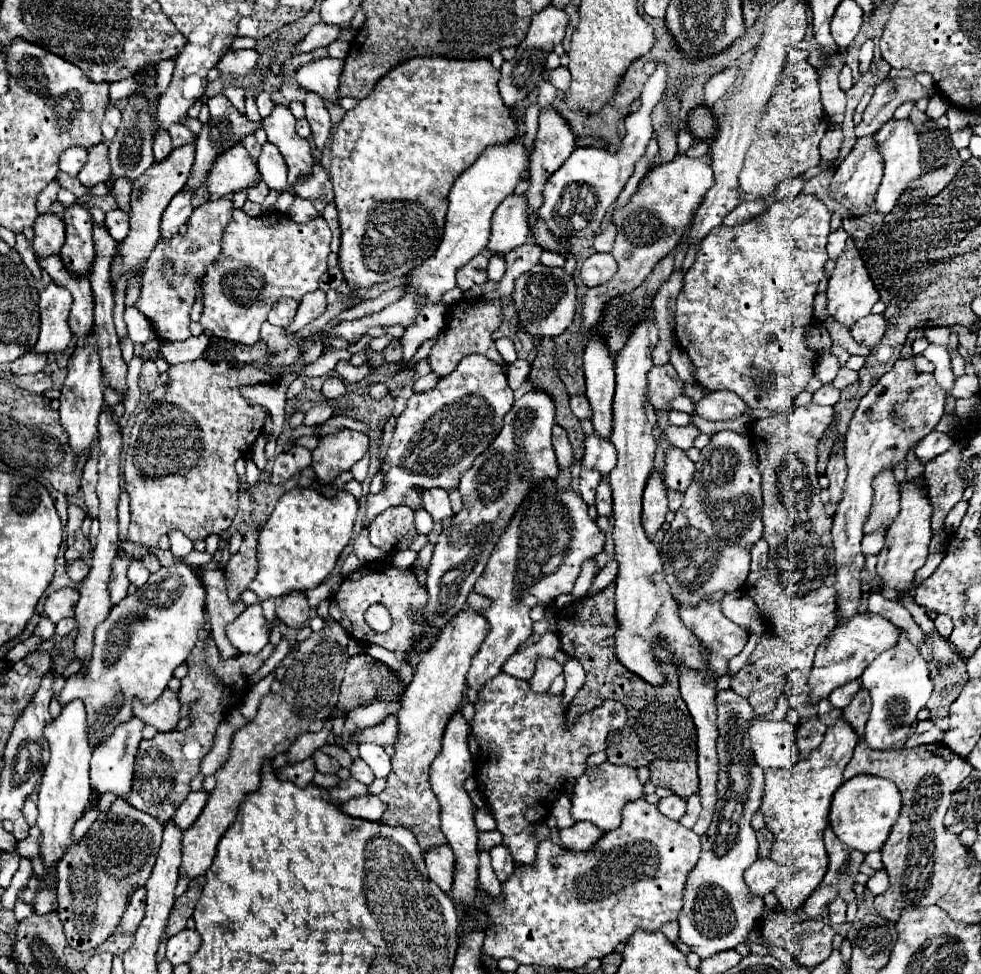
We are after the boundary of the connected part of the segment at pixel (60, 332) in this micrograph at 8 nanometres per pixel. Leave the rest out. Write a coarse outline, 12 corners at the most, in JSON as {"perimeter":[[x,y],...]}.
{"perimeter":[[69,290],[41,292],[35,352],[61,352],[71,340]]}

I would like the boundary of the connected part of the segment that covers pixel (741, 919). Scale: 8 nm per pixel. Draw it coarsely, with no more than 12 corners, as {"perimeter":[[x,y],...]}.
{"perimeter":[[717,702],[717,806],[687,876],[679,940],[699,958],[745,942],[765,906],[743,870],[763,768],[755,712]]}

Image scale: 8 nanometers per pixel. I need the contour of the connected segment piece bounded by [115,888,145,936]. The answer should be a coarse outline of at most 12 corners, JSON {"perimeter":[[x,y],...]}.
{"perimeter":[[137,888],[115,936],[133,934],[145,912],[145,888]]}

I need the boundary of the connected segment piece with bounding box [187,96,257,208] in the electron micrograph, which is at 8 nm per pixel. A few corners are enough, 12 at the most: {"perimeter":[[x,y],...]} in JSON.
{"perimeter":[[225,96],[207,100],[187,190],[209,200],[203,178],[219,154],[255,132]]}

